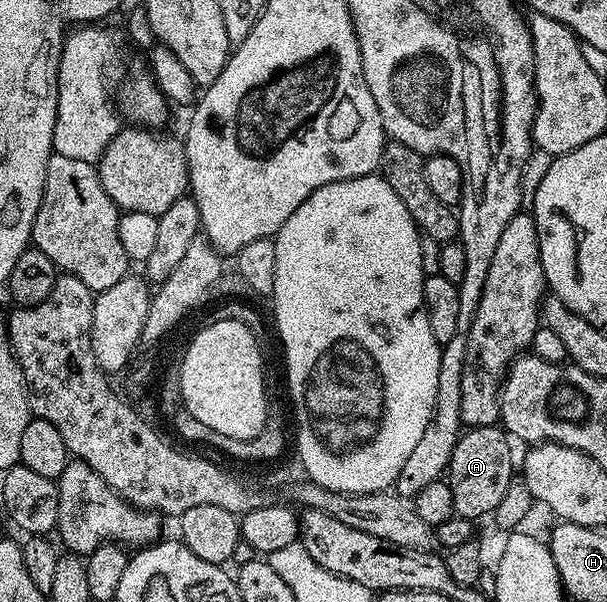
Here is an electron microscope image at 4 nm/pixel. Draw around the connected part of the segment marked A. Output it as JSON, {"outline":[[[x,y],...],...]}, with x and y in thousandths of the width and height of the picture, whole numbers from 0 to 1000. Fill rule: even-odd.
{"outline":[[[784,706],[756,724],[738,781],[745,836],[753,857],[789,862],[806,860],[812,854],[850,786],[850,766],[840,761],[839,736],[835,721],[820,706]]]}

